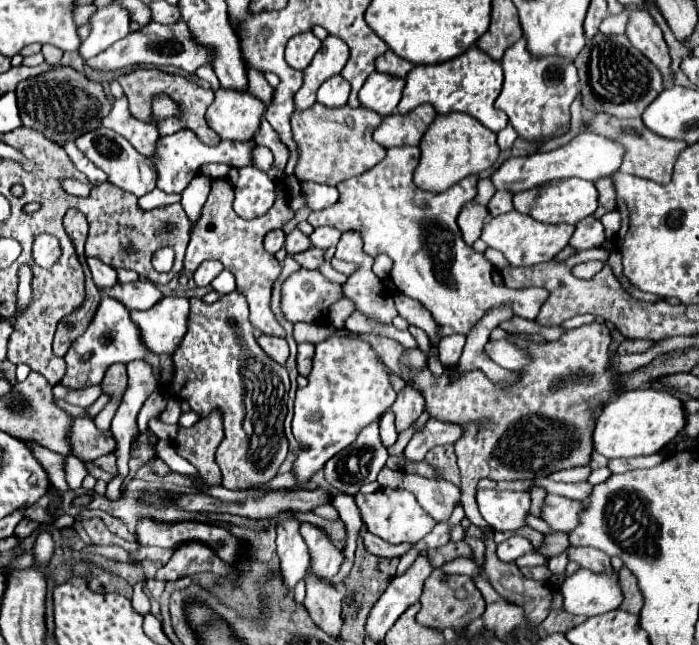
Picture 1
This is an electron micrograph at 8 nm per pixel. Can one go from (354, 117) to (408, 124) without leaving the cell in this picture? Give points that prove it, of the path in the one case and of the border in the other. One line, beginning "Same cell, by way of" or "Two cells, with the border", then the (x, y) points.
Two cells, with the border (383, 117), (382, 123), (374, 130), (373, 139), (387, 151)

